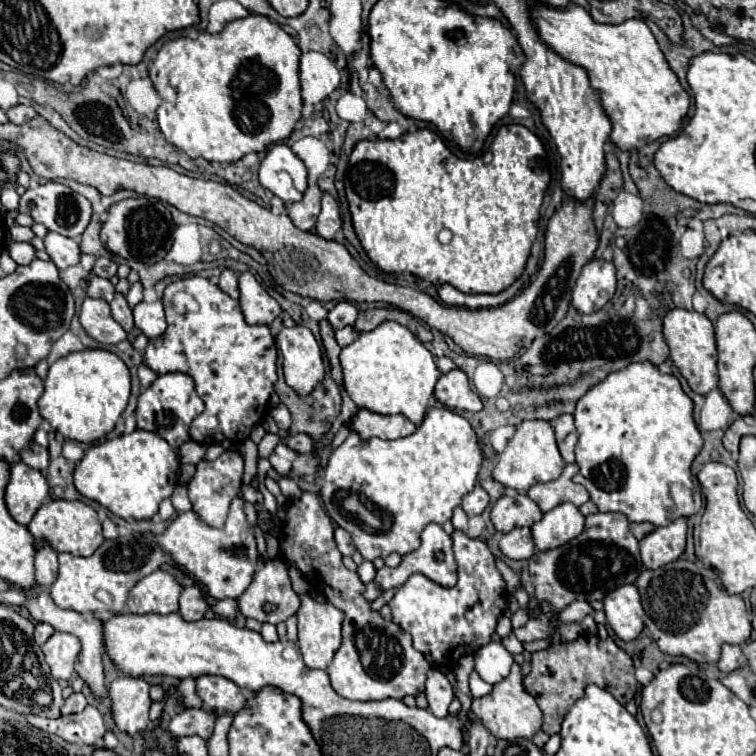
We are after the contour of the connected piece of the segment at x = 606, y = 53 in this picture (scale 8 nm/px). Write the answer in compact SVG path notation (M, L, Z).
M535 4L531 18L537 26L541 40L547 46L551 46L557 54L561 54L569 62L575 62L587 70L589 80L591 80L591 88L599 92L605 114L609 116L611 126L613 126L609 138L619 150L629 152L629 150L641 148L641 146L655 142L663 136L673 136L681 128L681 122L689 112L691 98L683 90L683 86L679 84L679 78L675 76L675 72L667 64L653 32L649 30L649 26L643 20L633 18L633 20L625 20L623 24L597 24L577 4L569 4L565 10L553 10L545 4Z

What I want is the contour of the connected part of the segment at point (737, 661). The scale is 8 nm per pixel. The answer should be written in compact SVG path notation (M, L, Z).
M725 644L723 646L723 652L721 652L721 658L717 662L719 670L721 672L733 672L733 670L739 670L739 668L745 668L747 666L747 658L743 654L743 650L739 646L731 646L731 644Z

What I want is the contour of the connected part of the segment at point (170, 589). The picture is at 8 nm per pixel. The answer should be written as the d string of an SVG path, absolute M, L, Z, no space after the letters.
M157 570L133 586L129 592L127 610L133 614L171 614L179 610L179 594L181 584L175 576L165 570Z

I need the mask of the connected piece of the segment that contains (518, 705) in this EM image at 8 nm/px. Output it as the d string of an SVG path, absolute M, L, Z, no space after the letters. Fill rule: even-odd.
M515 662L511 667L511 674L505 680L501 680L499 684L495 684L491 694L487 694L483 698L473 698L471 710L477 718L481 718L485 722L485 728L495 738L503 738L503 740L531 738L541 728L541 710L539 710L535 698L525 690L521 668Z

